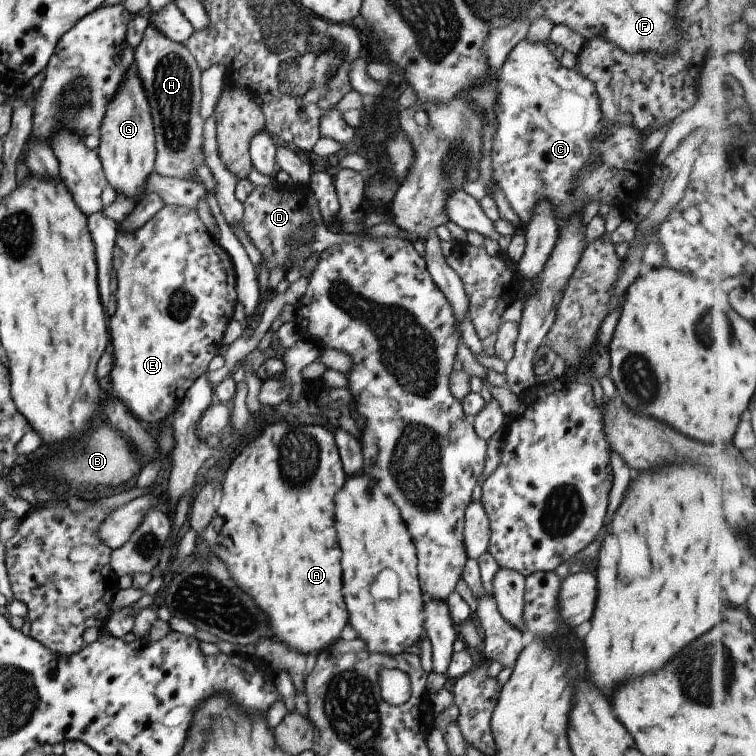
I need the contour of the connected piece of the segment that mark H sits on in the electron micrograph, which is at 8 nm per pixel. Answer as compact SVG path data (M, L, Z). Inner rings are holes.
M148 24L142 41L135 48L134 66L143 82L155 128L155 171L163 177L192 179L196 168L204 163L205 120L200 114L201 76L194 55L185 44L172 42L154 24Z

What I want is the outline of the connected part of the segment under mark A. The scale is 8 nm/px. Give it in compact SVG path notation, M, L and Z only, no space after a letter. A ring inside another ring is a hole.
M289 416L284 421L269 424L250 444L245 446L243 450L232 460L228 470L224 474L222 482L222 500L216 509L213 519L202 532L202 538L207 546L212 548L214 554L218 554L218 558L222 558L222 562L226 562L226 568L230 570L230 578L234 578L234 582L238 584L240 590L244 590L246 594L250 594L256 602L256 606L268 616L268 624L270 630L274 634L274 638L278 638L282 644L286 644L288 648L294 648L302 654L312 654L312 652L322 652L326 650L330 644L334 644L344 626L348 624L348 612L342 600L342 570L340 570L340 550L336 550L336 528L334 528L334 498L346 478L343 462L340 462L339 450L334 444L335 434L328 430L326 425L322 424L300 424L300 420L294 420Z

